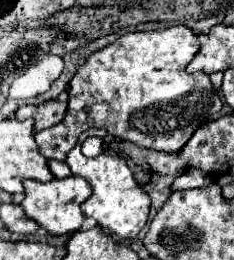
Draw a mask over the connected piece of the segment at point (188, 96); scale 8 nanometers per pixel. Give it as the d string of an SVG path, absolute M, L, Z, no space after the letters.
M171 26L153 32L131 32L117 38L113 44L93 52L87 62L75 72L69 82L69 108L63 122L53 128L35 134L39 144L39 152L45 158L65 160L69 150L75 146L81 132L91 126L103 126L111 136L133 142L147 150L175 154L179 152L193 132L203 126L207 120L213 120L213 102L215 102L215 86L209 80L209 74L187 74L187 64L199 52L199 38L187 26Z

